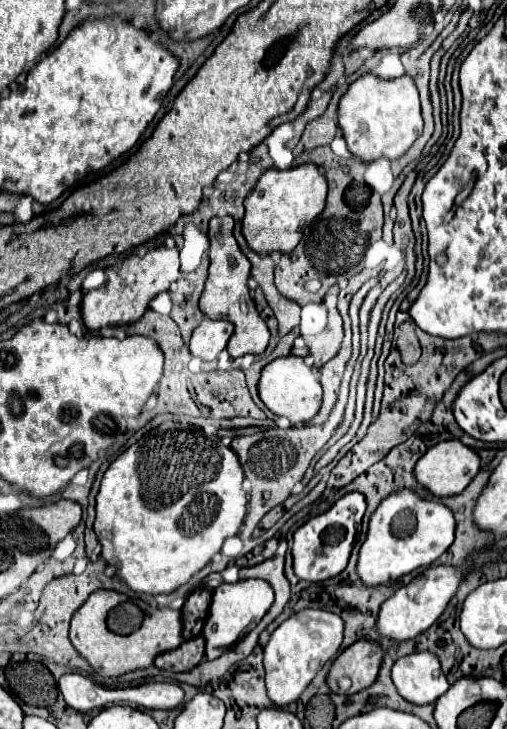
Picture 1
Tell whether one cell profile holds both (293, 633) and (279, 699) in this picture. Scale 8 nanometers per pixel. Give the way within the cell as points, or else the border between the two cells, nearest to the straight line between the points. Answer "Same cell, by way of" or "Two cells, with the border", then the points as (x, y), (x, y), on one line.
Same cell, by way of (290, 667)

